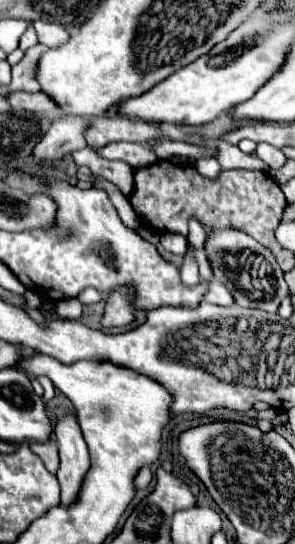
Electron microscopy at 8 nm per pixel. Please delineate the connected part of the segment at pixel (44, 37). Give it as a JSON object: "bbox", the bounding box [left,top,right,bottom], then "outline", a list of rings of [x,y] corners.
{"bbox":[33,21,69,49],"outline":[[[35,21],[35,23],[33,23],[33,27],[35,27],[37,35],[39,35],[39,43],[47,45],[49,49],[63,45],[63,43],[69,39],[69,33],[67,33],[61,25],[55,25],[55,23],[43,23],[43,21]]]}

